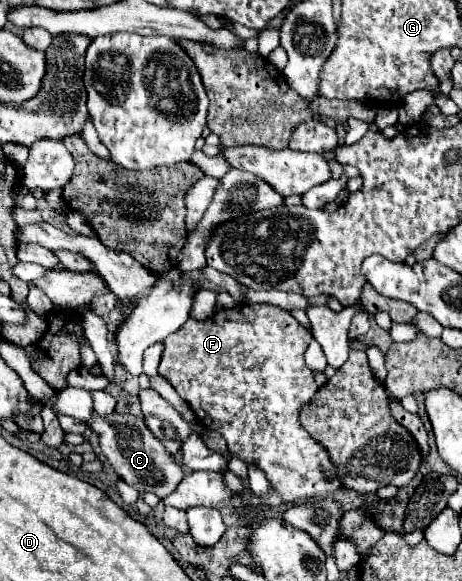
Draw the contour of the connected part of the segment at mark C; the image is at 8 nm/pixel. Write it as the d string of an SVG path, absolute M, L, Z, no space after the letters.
M91 413L87 425L95 433L99 433L99 447L103 455L109 459L109 463L115 467L119 479L123 479L139 493L155 493L157 497L165 499L169 493L175 491L175 487L183 479L183 469L163 449L161 441L155 439L155 435L149 431L143 419L125 413L111 413L111 415Z

